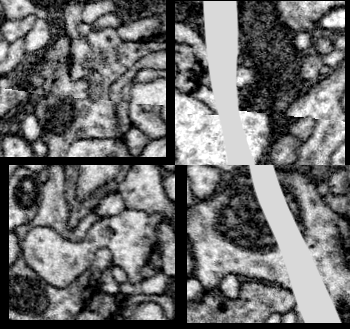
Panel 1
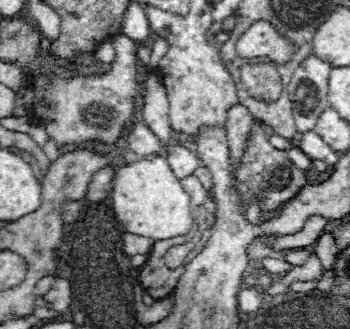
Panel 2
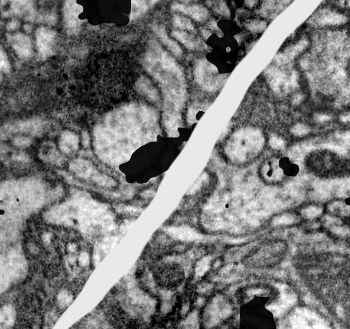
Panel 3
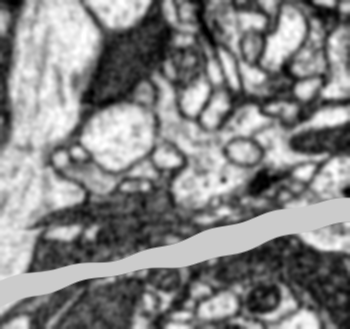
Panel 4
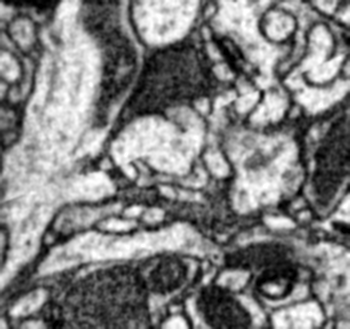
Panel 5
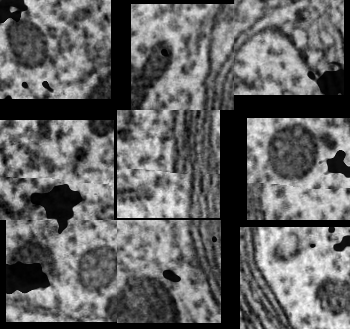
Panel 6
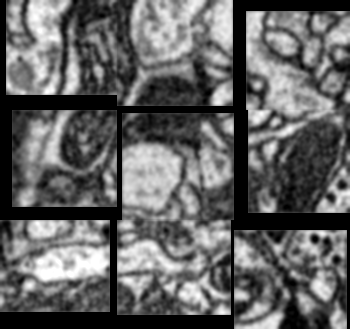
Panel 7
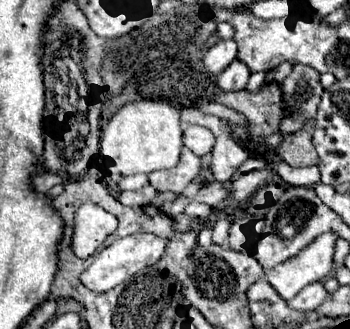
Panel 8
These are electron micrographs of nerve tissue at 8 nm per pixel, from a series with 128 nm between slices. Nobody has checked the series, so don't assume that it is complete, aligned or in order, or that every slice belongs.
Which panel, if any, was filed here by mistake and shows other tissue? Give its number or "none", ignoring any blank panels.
6

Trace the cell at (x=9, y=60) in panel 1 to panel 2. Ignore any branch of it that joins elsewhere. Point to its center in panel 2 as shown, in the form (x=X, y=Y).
(x=326, y=249)

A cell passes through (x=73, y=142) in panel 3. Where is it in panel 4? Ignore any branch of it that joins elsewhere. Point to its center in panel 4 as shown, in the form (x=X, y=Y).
(x=61, y=160)

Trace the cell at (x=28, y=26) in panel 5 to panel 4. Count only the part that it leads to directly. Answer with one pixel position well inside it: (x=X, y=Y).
(x=0, y=18)

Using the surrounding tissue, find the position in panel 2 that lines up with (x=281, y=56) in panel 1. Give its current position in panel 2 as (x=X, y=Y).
(x=91, y=292)

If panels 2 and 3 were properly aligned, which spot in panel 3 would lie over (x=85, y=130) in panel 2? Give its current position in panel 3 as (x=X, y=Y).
(x=189, y=66)

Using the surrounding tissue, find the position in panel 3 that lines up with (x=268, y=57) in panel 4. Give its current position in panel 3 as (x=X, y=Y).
(x=304, y=83)

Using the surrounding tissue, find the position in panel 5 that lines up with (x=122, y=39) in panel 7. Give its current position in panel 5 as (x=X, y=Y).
(x=130, y=21)

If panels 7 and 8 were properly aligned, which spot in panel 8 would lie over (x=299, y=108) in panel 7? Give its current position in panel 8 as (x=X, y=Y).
(x=263, y=42)

